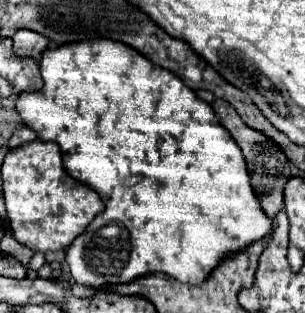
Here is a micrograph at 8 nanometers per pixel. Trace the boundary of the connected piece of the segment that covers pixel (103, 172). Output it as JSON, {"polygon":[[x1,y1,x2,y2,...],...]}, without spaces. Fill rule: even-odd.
{"polygon":[[110,39,80,41,80,43,70,43,70,45,60,45,56,49,48,49,42,55,42,69,40,71,42,71,44,87,36,93,22,93,16,101,16,111,20,113,24,123,36,131,38,139,54,141,60,145,62,165,64,165,66,173,72,175,72,179,82,181,84,185,94,189,100,195,100,199,104,201,104,211,66,249,66,263,68,263,70,273,78,285,88,285,94,289,112,287,118,283,134,281,136,277,144,277,148,273,164,273,164,275,170,275,182,283,200,285,200,283,204,283,204,279,208,279,208,275,224,259,228,259,234,253,244,251,254,241,260,241,272,233,274,221,264,213,264,209,262,209,262,205,260,205,260,201,258,201,258,197,250,185,246,161,244,161,240,147,236,145,236,141,232,141,230,133,226,129,222,129,222,125,216,121,212,107,206,101,198,99,194,95,194,91,188,89,172,71,162,69,158,65,152,65,152,61,148,61,144,55,136,53,136,49,132,49,120,41,110,41],[102,221,112,221,108,225,116,225,120,229,100,229]]}

